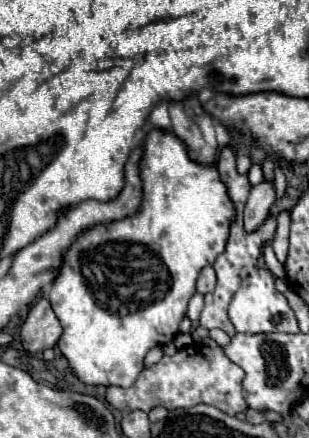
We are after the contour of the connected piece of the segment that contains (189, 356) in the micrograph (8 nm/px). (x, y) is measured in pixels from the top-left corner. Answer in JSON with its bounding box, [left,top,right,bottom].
[106,344,248,416]

